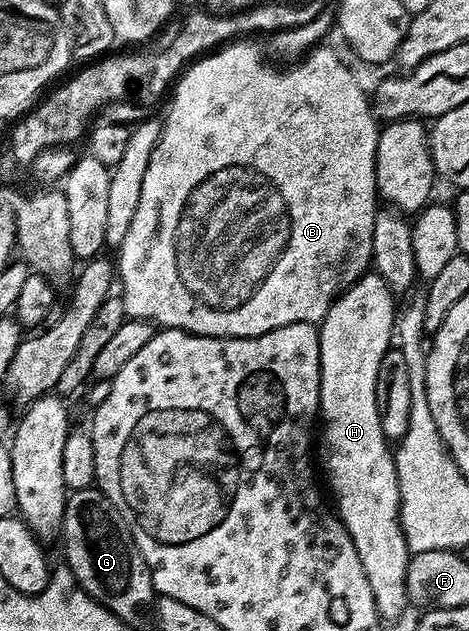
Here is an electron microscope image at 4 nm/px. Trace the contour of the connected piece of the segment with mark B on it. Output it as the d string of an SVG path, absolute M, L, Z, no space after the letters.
M232 41L192 62L178 76L170 96L171 108L167 111L167 119L162 120L163 132L153 149L153 157L149 157L149 169L145 169L145 181L141 181L141 201L137 205L137 214L133 216L133 225L129 225L129 233L125 233L125 241L117 249L117 279L123 290L121 296L124 301L126 314L133 319L147 319L154 323L156 328L170 329L172 331L188 331L194 335L208 335L209 337L221 337L222 339L248 339L269 333L278 327L293 325L294 323L320 324L327 316L331 304L337 296L351 287L362 275L368 274L372 266L371 254L373 253L373 225L375 224L375 213L377 210L377 192L375 190L375 158L377 157L377 137L381 130L377 122L377 116L369 102L369 95L361 91L356 80L349 73L349 69L341 63L334 46L316 45L302 56L296 67L270 67L263 60L263 55L254 47L251 41Z

